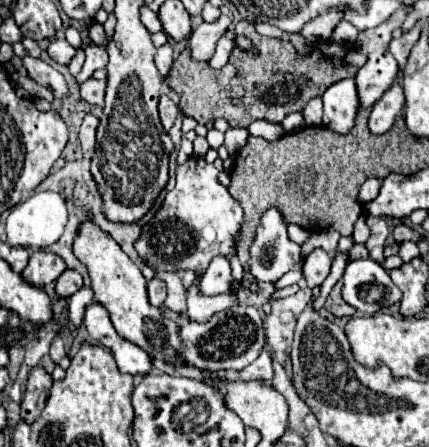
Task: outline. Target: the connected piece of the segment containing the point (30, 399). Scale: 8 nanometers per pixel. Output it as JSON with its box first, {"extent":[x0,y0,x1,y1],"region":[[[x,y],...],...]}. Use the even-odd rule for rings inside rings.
{"extent":[21,366,53,424],"region":[[[35,366],[31,370],[29,380],[27,380],[27,388],[23,394],[23,402],[21,402],[21,418],[27,424],[33,424],[39,418],[39,414],[43,412],[51,384],[53,384],[51,374],[47,374],[41,366]]]}

